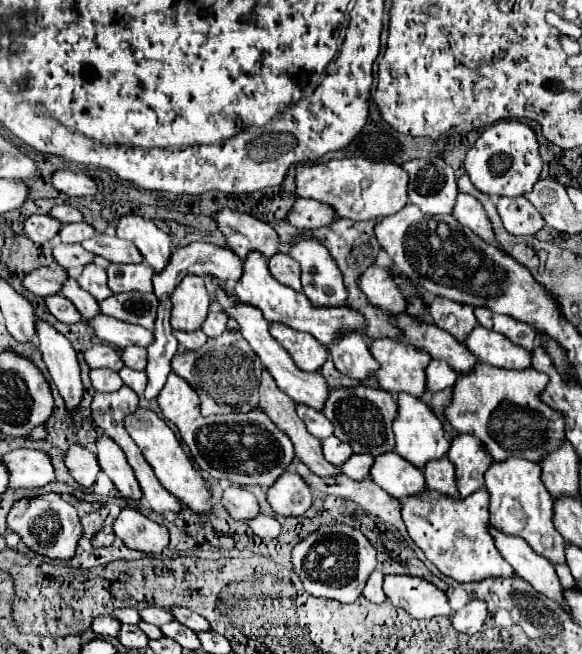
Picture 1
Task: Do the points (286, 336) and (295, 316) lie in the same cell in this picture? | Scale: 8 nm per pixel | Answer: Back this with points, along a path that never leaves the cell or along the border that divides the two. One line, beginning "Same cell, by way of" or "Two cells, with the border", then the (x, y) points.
Two cells, with the border (269, 324), (275, 322), (284, 323), (284, 325), (292, 327), (296, 331), (303, 331), (313, 335), (322, 345), (327, 346)

